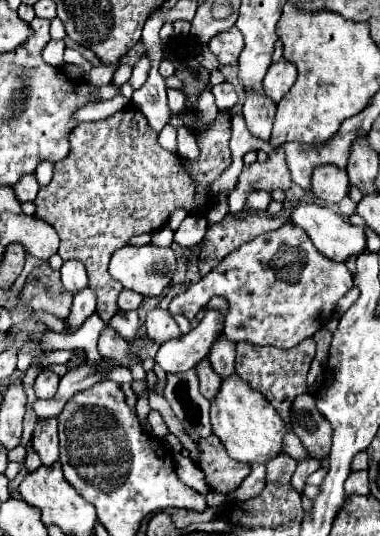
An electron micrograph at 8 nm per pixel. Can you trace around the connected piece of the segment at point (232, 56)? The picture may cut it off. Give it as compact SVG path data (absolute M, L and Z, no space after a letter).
M237 27L227 33L219 33L209 41L209 49L219 59L221 65L237 65L239 53L243 51L243 35Z

